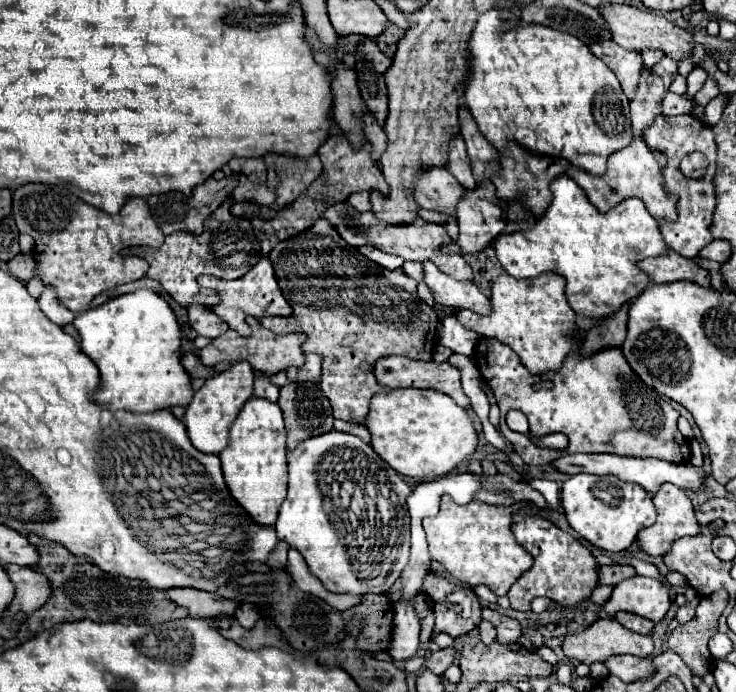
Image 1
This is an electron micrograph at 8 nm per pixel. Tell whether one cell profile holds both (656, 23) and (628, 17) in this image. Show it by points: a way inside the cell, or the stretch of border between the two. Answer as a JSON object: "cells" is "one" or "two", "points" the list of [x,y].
{"cells":"one","points":[[642,24]]}

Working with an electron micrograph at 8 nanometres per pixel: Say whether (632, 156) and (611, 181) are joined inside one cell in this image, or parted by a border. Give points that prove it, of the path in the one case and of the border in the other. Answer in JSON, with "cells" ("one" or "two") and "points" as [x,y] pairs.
{"cells":"one","points":[[615,165]]}

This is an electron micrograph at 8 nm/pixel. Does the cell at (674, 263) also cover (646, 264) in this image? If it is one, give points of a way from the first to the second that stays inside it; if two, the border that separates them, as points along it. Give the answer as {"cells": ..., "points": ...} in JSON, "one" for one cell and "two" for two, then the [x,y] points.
{"cells":"one","points":[[660,262]]}

